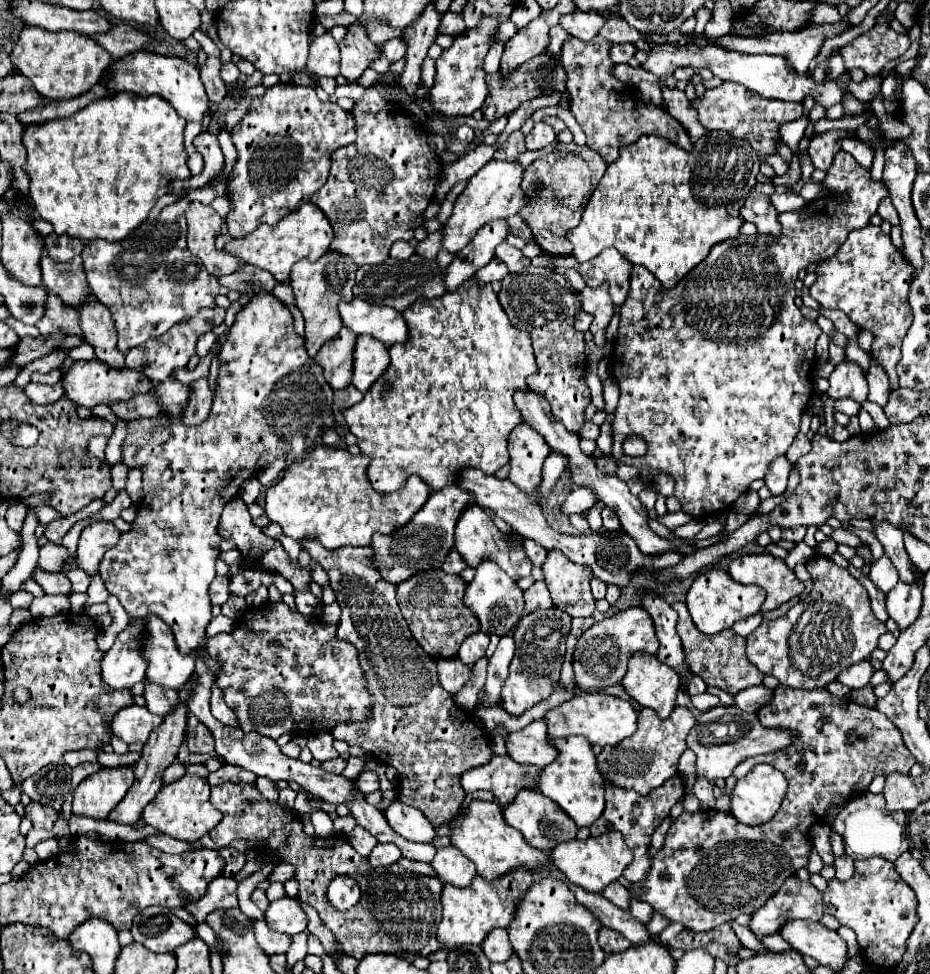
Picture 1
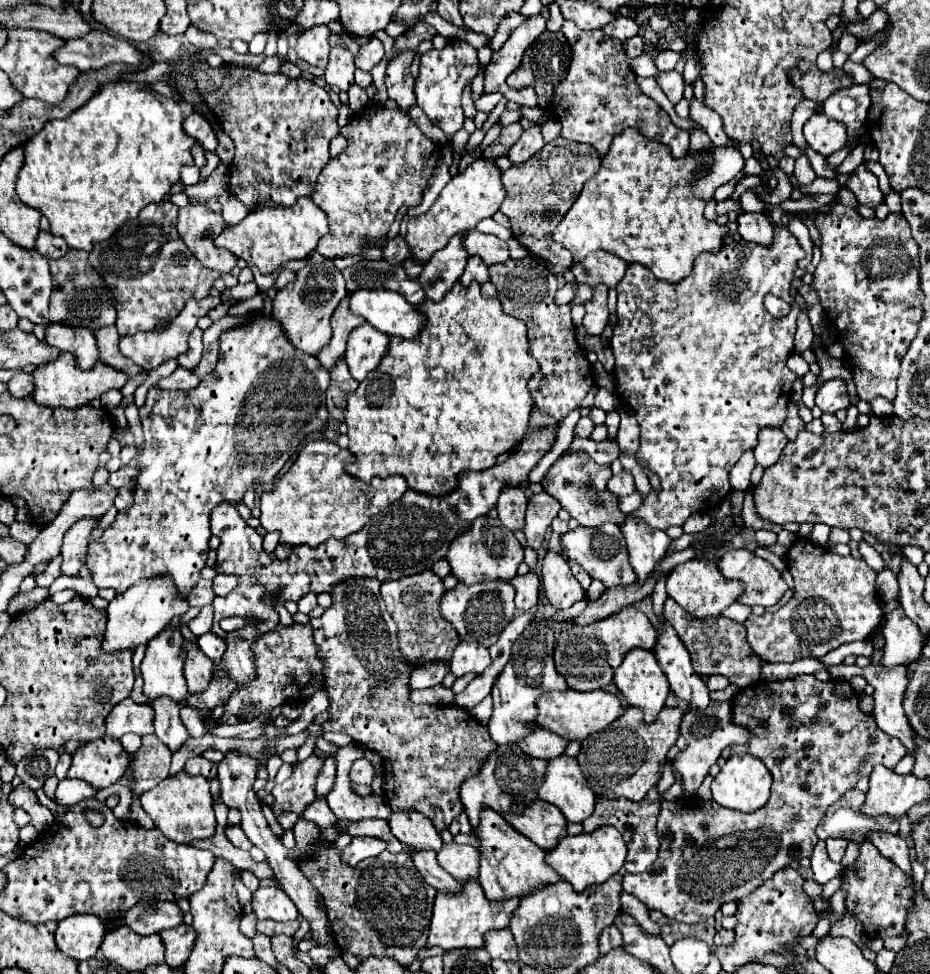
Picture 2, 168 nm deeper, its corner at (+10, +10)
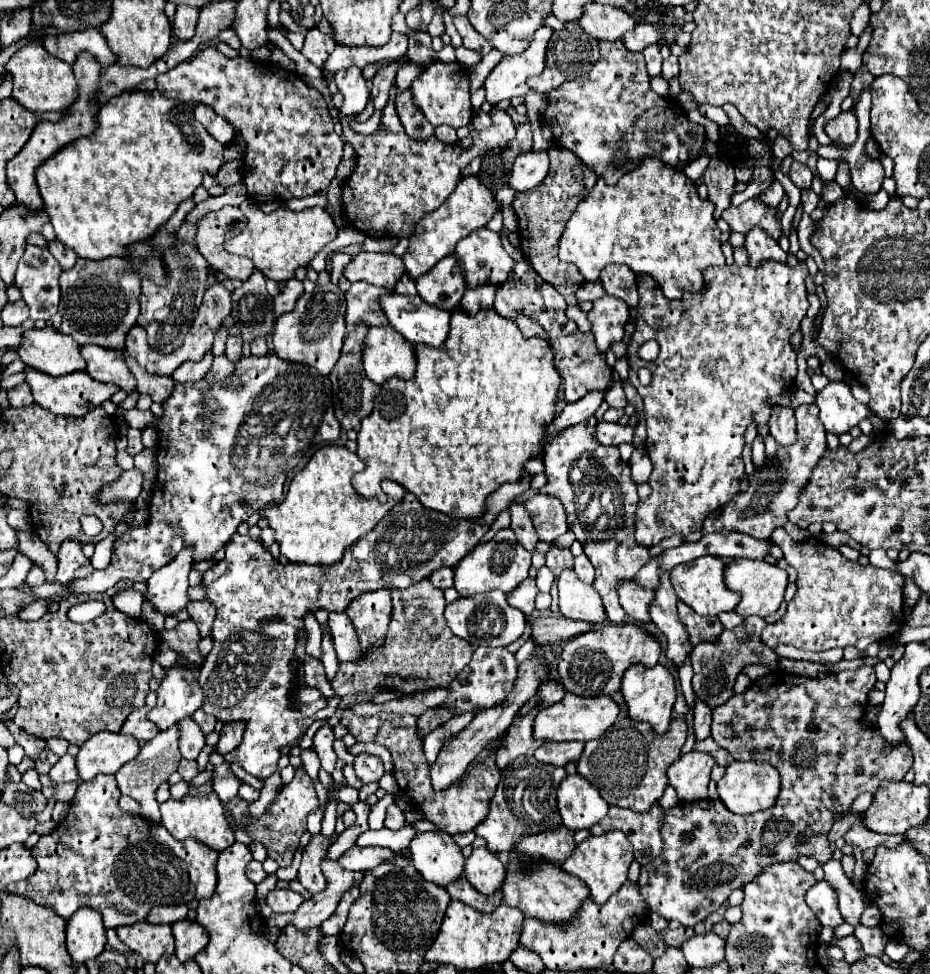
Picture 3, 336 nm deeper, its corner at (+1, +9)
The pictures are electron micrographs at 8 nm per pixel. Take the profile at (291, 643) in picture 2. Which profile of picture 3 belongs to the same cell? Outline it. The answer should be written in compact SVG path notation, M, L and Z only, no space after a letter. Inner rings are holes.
M228 724L220 732L220 742L216 744L216 752L224 756L232 752L240 742L242 742L242 724Z

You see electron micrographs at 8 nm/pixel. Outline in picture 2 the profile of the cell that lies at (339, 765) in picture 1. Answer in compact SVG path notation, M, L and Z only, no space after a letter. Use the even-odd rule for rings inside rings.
M313 753L305 761L299 761L297 765L293 765L293 775L285 783L273 787L275 815L279 815L281 811L301 813L315 799L317 775L319 775L323 763L325 763L325 759L317 757Z

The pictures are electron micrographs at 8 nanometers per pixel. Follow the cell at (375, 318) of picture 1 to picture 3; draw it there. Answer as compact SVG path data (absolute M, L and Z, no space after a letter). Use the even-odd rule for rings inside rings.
M388 294L382 298L390 326L412 344L442 346L450 332L450 312L426 304L420 296Z

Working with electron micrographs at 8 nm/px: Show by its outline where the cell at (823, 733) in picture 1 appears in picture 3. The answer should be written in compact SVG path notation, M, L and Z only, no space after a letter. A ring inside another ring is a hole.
M868 664L856 670L826 674L822 678L774 670L766 674L766 678L754 680L746 692L730 698L726 706L714 710L714 742L728 750L734 760L762 760L772 764L782 778L780 796L772 808L750 816L732 814L720 800L702 800L696 804L680 802L670 808L660 826L664 848L660 856L648 866L642 866L640 872L640 892L652 912L666 920L676 920L682 926L696 926L728 900L728 892L754 880L754 876L758 876L766 864L796 862L800 856L814 856L820 864L824 864L832 858L828 832L832 828L834 812L848 812L860 794L870 792L874 796L882 780L900 782L912 768L912 752L908 744L886 752L880 732L864 730L860 724L868 692L874 688L874 684L874 666Z

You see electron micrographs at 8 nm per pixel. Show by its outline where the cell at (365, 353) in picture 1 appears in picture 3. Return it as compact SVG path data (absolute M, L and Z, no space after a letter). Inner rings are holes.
M372 326L364 340L364 370L376 384L388 378L410 380L416 372L414 346L390 326Z

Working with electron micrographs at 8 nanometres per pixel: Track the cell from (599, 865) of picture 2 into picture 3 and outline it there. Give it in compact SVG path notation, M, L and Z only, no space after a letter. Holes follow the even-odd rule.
M612 830L602 836L590 836L582 844L578 844L576 850L572 852L572 856L562 864L562 870L580 878L590 888L592 900L596 904L604 904L628 880L628 866L632 860L634 860L634 856L632 856L630 842L626 840L626 834Z

